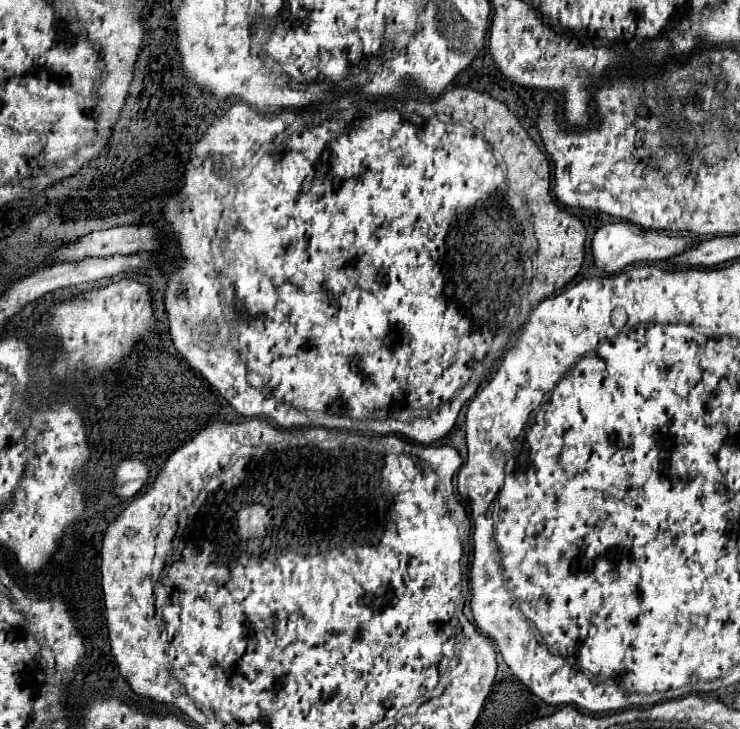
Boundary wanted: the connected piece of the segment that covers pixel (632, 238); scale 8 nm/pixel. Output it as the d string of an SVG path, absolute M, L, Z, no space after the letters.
M619 221L619 223L603 225L595 231L593 241L591 241L591 255L593 255L595 267L603 269L605 273L619 273L625 267L635 265L635 263L653 263L653 261L669 259L695 243L697 241L693 241L685 235L671 235L665 231L649 231L649 229L641 229L633 223Z

